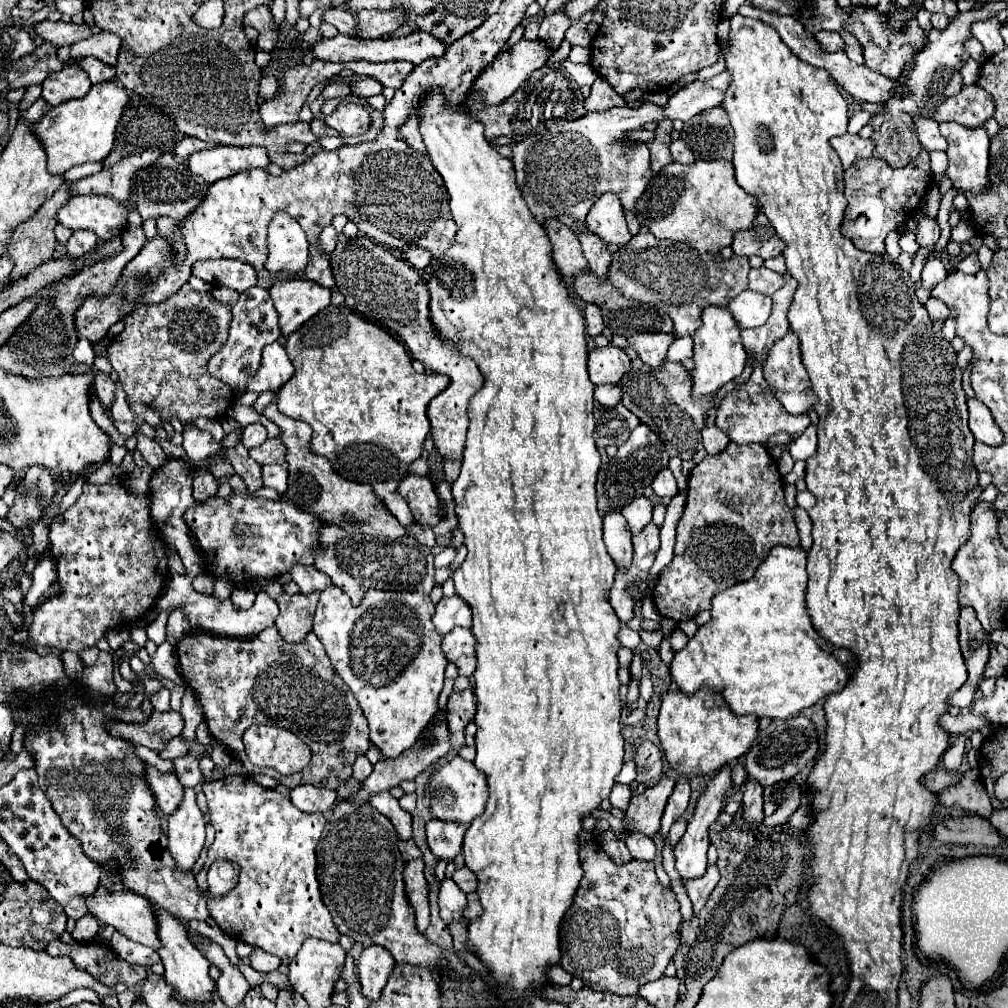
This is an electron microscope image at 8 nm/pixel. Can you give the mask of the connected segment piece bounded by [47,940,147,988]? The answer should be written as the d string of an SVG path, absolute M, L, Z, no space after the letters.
M51 940L51 944L47 944L47 954L69 956L77 968L87 970L105 986L115 986L123 982L127 988L133 988L147 976L147 968L127 964L115 954L111 946L97 940L71 942L71 944L65 944L61 940Z

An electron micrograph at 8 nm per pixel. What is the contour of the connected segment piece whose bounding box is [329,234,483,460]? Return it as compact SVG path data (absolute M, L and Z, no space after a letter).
M339 234L339 242L329 256L329 264L335 278L335 288L345 296L345 306L351 312L397 336L409 348L411 356L423 362L427 370L451 378L447 390L429 402L427 416L431 420L435 448L441 452L441 456L449 460L461 458L465 448L465 432L469 426L467 406L471 396L481 388L483 376L471 356L463 356L453 340L443 340L435 330L429 312L427 282L423 280L421 272L367 236L347 240L347 236Z

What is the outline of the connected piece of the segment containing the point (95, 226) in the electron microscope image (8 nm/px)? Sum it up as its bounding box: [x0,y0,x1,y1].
[57,196,127,240]

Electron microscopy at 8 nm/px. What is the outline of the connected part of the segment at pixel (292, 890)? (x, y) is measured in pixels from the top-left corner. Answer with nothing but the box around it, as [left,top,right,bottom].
[195,776,339,960]

